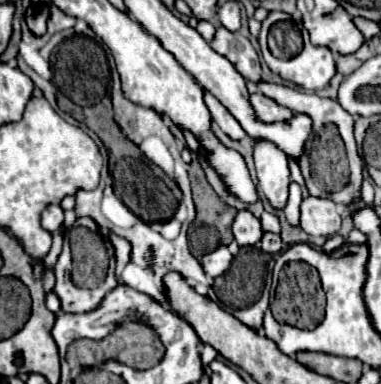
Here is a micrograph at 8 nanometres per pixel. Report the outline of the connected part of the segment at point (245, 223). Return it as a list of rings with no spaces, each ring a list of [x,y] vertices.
[[[247,209],[237,213],[231,229],[233,229],[235,241],[239,245],[255,245],[255,243],[261,241],[261,235],[263,235],[259,219],[251,211],[247,211]]]

